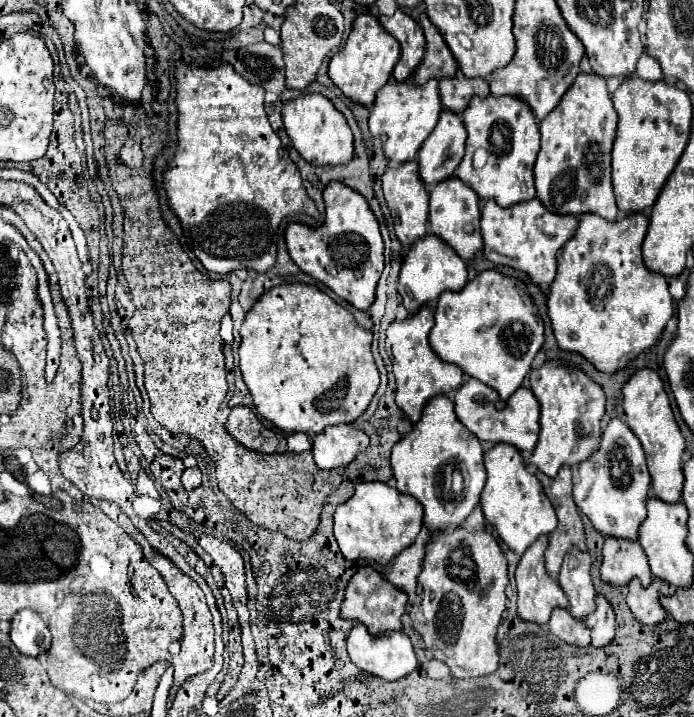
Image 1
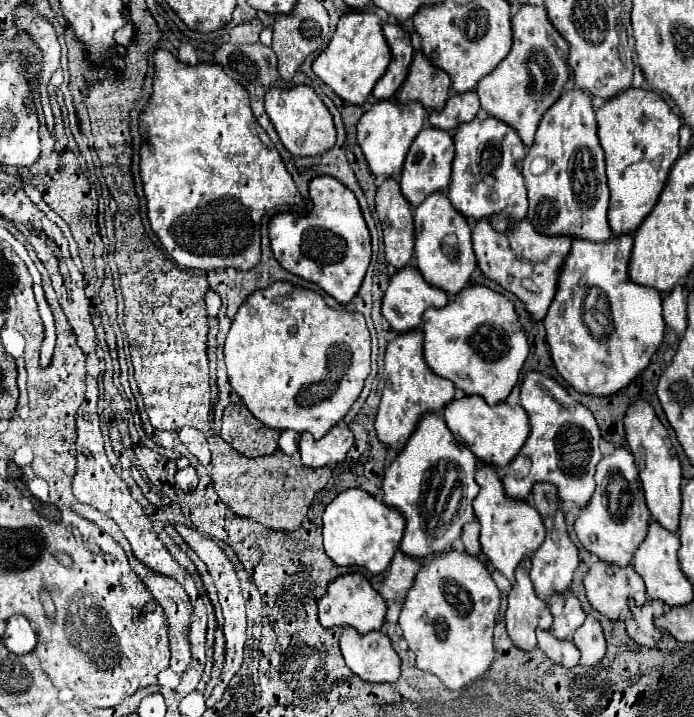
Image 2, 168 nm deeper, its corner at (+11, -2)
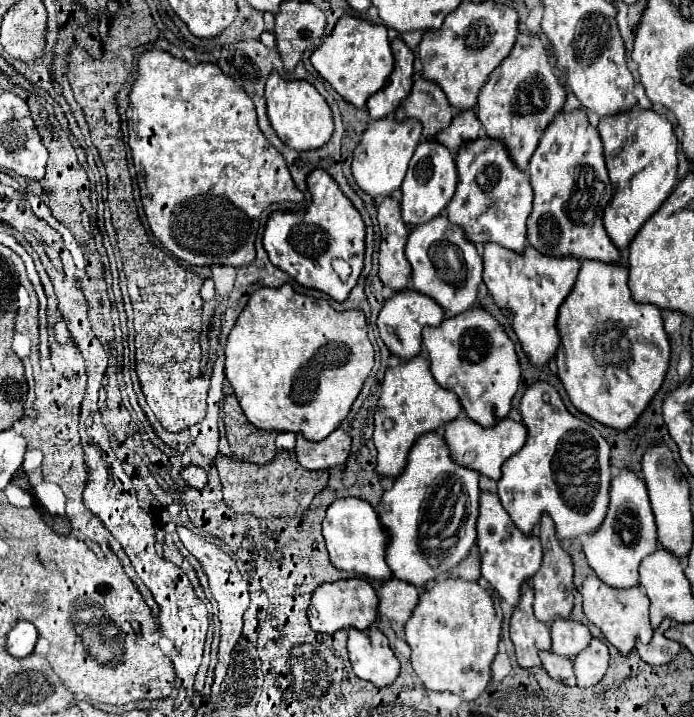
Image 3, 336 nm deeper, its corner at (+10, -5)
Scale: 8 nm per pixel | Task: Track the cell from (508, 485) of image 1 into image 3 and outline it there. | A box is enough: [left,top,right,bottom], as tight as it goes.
[476,491,542,607]

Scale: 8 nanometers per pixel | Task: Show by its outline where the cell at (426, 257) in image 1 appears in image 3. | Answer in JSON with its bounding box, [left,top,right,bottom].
[378,291,444,361]

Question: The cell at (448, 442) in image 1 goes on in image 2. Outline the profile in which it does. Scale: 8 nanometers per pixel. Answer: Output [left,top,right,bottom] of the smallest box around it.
[383,412,479,558]

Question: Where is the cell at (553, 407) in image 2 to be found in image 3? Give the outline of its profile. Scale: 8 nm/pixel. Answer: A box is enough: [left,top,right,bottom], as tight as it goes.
[498,383,612,543]

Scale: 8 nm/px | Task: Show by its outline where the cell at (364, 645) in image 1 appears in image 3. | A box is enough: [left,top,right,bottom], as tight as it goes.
[348,627,400,687]

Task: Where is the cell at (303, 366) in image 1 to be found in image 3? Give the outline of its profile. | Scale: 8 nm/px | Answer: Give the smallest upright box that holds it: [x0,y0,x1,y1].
[226,285,374,441]

